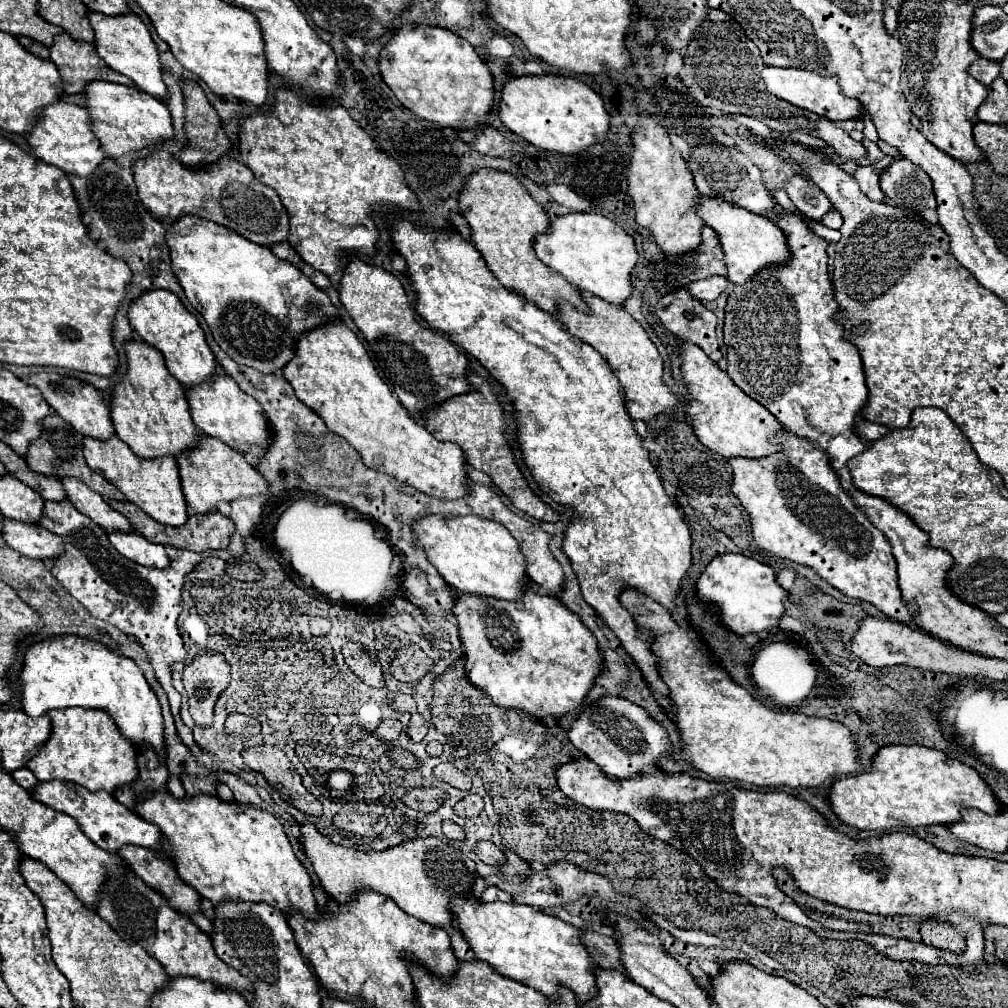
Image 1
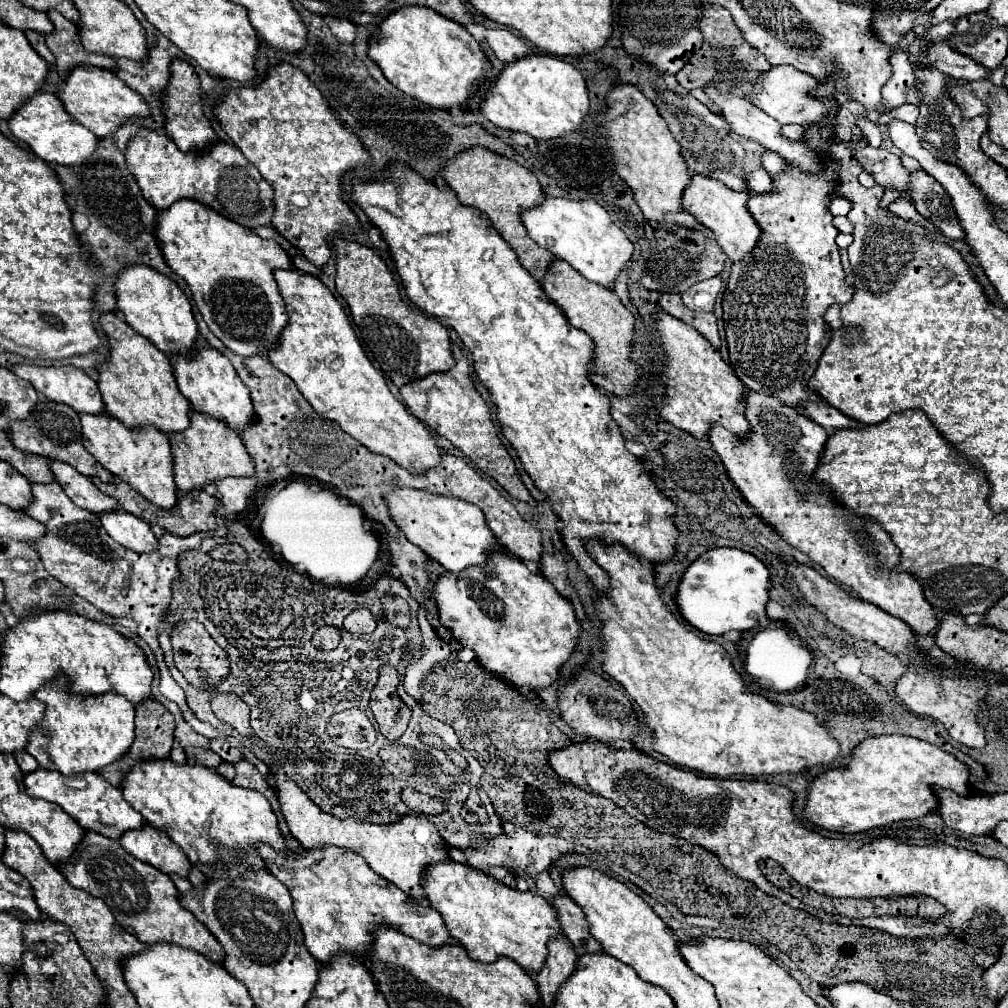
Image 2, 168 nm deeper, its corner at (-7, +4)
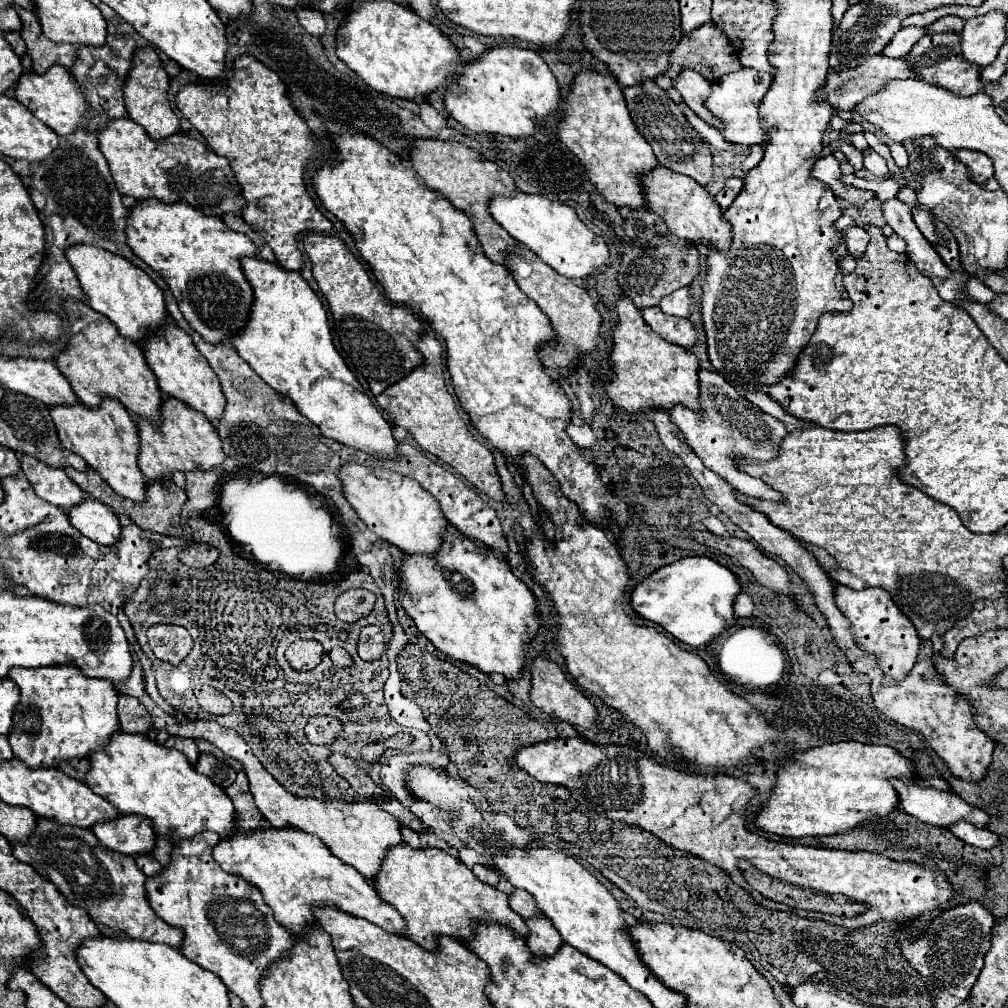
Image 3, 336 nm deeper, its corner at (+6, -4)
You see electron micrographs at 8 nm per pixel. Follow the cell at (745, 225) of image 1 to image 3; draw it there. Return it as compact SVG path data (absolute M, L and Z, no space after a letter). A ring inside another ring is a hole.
M660 166L644 176L644 188L646 188L646 200L648 208L664 218L670 232L674 232L678 238L686 238L696 244L704 244L706 248L718 248L720 252L728 252L732 244L732 228L722 218L722 208L716 204L714 196L704 190L696 180L690 180L688 176L670 172L668 168Z

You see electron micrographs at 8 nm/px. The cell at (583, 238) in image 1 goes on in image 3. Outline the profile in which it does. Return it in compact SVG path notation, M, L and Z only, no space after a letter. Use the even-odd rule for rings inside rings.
M518 192L512 198L494 198L490 202L490 214L512 238L516 238L522 246L530 248L538 258L542 258L558 274L570 280L588 278L598 268L606 266L610 258L610 250L604 238L596 236L590 228L586 228L578 218L576 210L566 204L552 202L544 196Z

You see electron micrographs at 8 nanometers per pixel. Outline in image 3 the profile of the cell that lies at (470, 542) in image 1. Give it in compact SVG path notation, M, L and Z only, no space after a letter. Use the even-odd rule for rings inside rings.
M346 464L340 470L344 494L358 516L374 530L382 540L398 546L410 556L436 556L442 544L442 534L448 530L448 520L442 516L442 508L430 492L426 492L416 480L388 470L372 470L360 464Z

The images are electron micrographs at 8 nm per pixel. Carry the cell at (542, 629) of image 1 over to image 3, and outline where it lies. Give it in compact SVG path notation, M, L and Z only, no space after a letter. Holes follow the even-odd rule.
M446 532L438 556L406 556L402 562L402 594L400 604L414 620L416 628L446 656L466 662L478 668L484 674L502 674L506 680L522 676L524 660L530 648L530 642L538 634L540 614L538 600L532 590L518 580L508 562L492 554L490 548L476 544L474 540L460 536L456 532Z

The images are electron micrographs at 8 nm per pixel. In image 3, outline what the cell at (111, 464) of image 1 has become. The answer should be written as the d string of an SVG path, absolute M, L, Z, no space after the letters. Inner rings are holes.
M102 400L100 408L90 410L82 404L74 406L52 406L52 420L58 428L60 442L66 450L78 454L86 464L106 480L106 484L120 496L134 502L142 502L146 496L146 478L138 468L140 434L134 418L118 400ZM114 406L114 408L112 408Z

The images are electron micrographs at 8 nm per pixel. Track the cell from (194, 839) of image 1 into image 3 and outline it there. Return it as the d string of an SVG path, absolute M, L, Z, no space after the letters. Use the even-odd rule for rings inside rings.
M116 732L112 736L112 740L108 742L108 746L104 746L102 750L98 750L90 756L90 764L92 764L92 768L86 774L86 784L98 796L108 800L120 814L140 814L140 816L150 818L154 832L158 836L170 838L172 844L178 844L180 840L196 836L202 830L220 832L222 838L238 832L236 820L234 820L234 804L228 798L228 794L222 788L218 788L208 776L198 774L182 752L160 746L154 740L148 740L138 734Z

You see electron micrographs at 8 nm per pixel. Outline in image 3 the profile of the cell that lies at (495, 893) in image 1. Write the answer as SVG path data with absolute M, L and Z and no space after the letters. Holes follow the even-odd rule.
M476 864L476 866L472 868L472 872L476 874L476 878L478 878L480 882L484 882L484 884L488 884L488 886L498 886L498 882L500 882L498 872L492 870L492 868L488 868L488 866Z

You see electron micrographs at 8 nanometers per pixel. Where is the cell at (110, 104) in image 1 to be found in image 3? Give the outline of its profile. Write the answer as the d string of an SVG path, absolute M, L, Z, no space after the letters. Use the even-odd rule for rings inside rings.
M52 66L46 74L24 74L16 86L16 100L22 102L26 108L30 108L36 118L40 118L46 126L50 126L56 134L60 136L70 136L76 132L82 120L86 120L88 104L82 92L82 86L74 76L70 74L68 68L62 66Z

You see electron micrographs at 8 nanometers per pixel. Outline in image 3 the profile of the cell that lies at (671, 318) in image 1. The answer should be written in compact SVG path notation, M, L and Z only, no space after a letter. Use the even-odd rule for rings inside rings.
M658 306L642 310L642 316L644 316L646 324L654 332L658 332L664 340L670 340L672 344L678 344L678 346L684 346L684 348L696 346L698 332L696 332L696 326L688 318L668 316Z

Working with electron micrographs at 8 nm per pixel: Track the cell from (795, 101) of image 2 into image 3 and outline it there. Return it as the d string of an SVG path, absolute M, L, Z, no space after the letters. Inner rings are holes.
M742 68L740 72L726 74L724 78L712 84L712 94L706 100L706 106L714 116L724 120L726 130L722 136L726 140L746 144L746 146L766 142L768 132L762 128L762 120L758 116L758 104L762 102L762 96L766 96L766 88L770 88L770 80L772 80L772 74Z

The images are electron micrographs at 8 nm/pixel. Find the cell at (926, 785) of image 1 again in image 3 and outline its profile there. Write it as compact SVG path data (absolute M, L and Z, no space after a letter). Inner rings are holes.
M838 742L838 744L824 744L820 748L810 748L806 752L796 752L796 756L778 772L778 780L774 784L770 800L760 810L756 824L758 828L790 838L804 838L804 836L834 836L854 830L856 826L878 822L898 810L898 794L890 784L890 778L898 778L906 784L918 784L918 768L902 756L898 750L890 746L876 746L876 744L862 744L862 742Z

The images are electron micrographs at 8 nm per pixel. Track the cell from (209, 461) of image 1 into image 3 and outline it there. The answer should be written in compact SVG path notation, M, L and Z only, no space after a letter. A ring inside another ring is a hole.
M168 398L162 402L162 424L136 418L140 430L140 456L138 466L148 480L172 478L174 472L194 472L194 470L214 470L224 464L222 440L216 428L196 410L188 408L180 400Z

